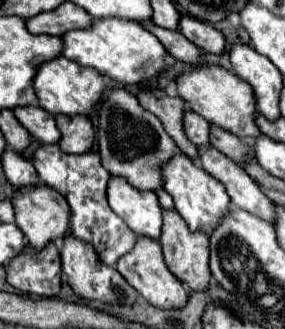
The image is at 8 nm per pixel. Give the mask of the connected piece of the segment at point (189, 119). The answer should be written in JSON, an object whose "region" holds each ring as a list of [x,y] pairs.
{"region":[[[186,113],[184,115],[184,129],[188,139],[198,147],[198,149],[208,149],[210,147],[210,125],[204,117],[196,113]]]}

